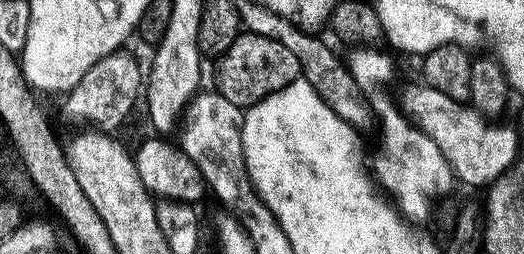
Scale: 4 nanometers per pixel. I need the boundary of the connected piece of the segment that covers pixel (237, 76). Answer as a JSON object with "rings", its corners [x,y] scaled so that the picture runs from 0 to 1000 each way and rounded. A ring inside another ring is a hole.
{"rings":[[[458,126],[452,154],[416,228],[418,335],[414,362],[429,374],[437,406],[458,421],[489,413],[498,390],[552,343],[552,327],[573,315],[578,268],[567,248],[567,217],[544,185],[529,154],[521,154],[508,126]]]}

